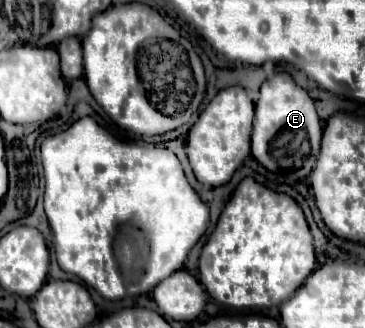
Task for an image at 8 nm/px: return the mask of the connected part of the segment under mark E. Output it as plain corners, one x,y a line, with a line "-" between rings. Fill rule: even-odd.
288,72
274,74
270,80
266,80
256,102
252,156
270,172
304,170
304,174
310,174
320,150
320,138
322,124
308,92
300,88

